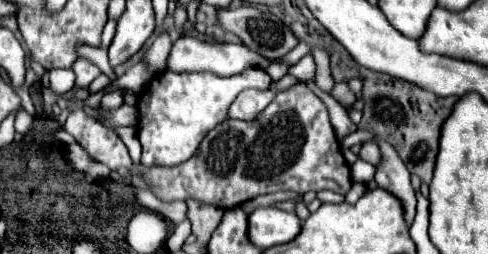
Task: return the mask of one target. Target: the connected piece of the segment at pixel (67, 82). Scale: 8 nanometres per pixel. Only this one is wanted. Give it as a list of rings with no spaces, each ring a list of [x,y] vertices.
[[[53,69],[49,71],[49,82],[52,90],[62,95],[75,86],[75,74],[71,69]]]

